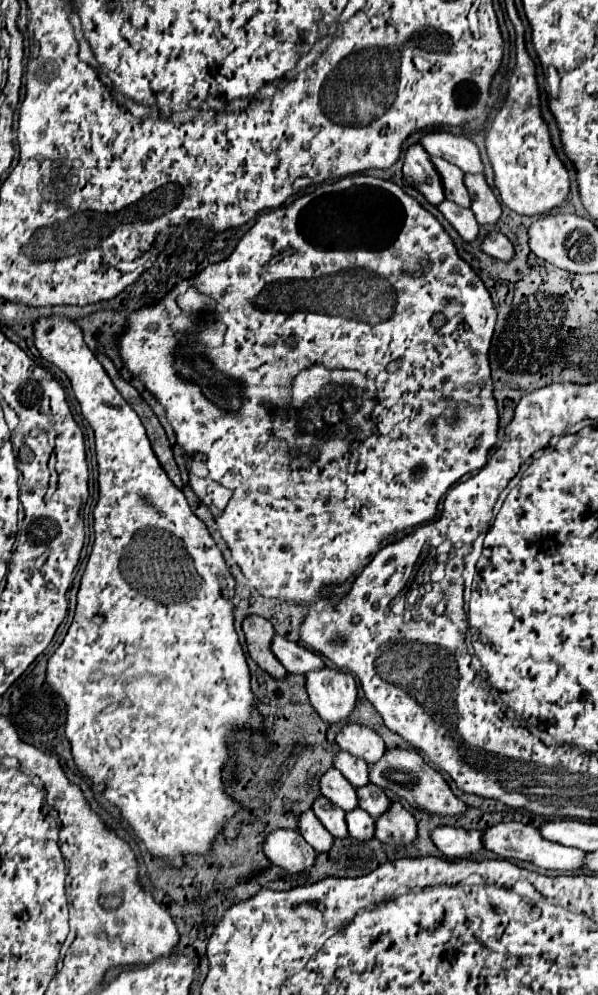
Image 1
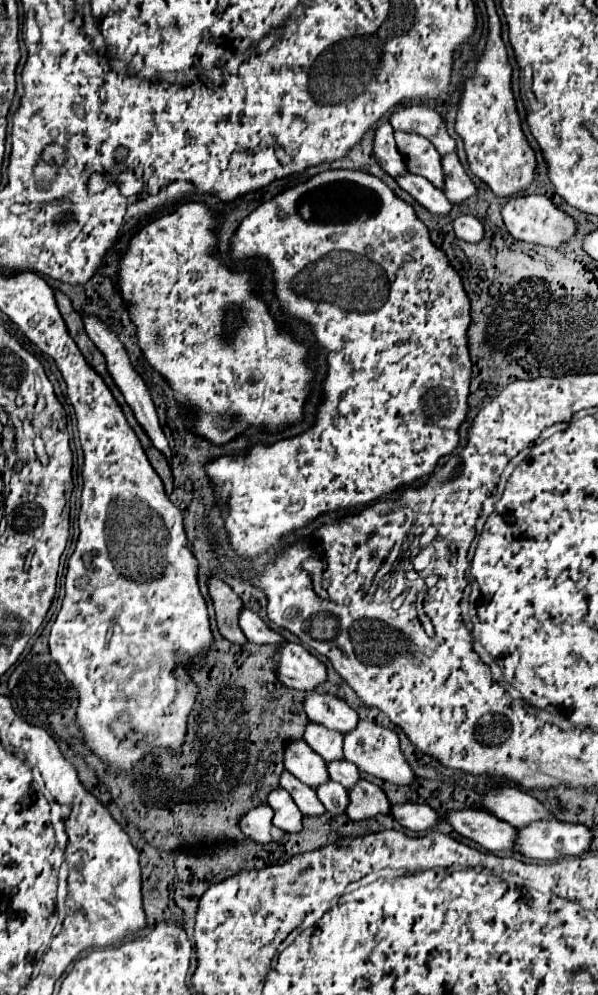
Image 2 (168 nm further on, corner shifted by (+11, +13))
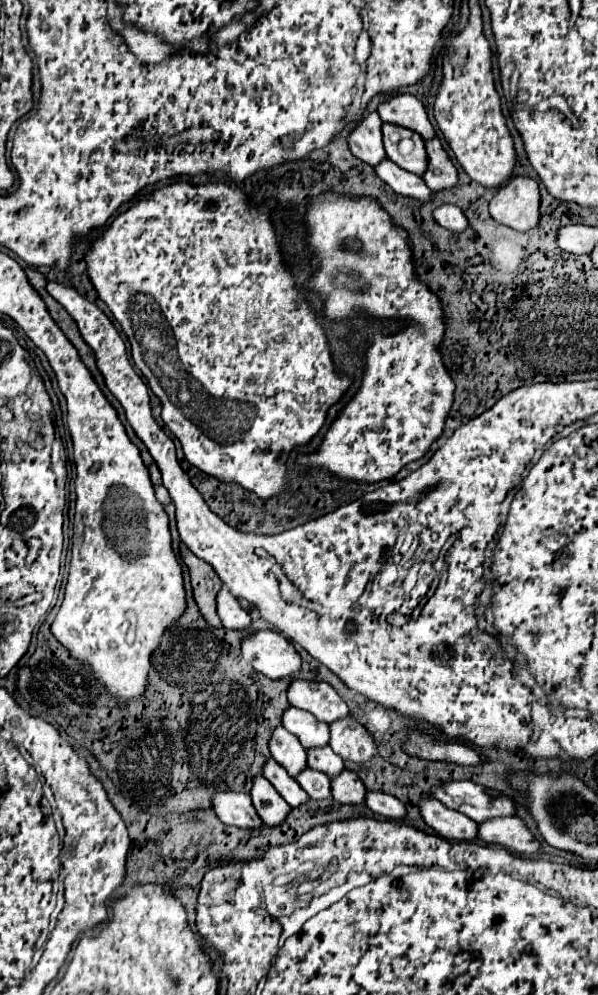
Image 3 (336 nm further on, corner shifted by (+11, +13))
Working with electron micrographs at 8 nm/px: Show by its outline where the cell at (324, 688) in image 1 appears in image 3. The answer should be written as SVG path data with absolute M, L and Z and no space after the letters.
M257 631L241 641L243 659L269 679L293 677L301 671L301 655L277 631Z

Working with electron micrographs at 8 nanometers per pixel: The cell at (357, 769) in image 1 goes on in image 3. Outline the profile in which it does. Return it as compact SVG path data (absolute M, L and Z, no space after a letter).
M291 707L283 715L283 727L297 735L305 749L317 749L329 745L329 725L317 721L309 711Z

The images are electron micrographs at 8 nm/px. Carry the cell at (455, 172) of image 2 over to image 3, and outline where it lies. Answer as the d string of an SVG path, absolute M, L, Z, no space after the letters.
M435 137L431 141L425 141L425 147L427 147L427 155L429 155L429 167L423 175L427 187L435 193L453 189L459 183L459 173L457 173L453 161L449 159L447 151L443 149L441 141Z

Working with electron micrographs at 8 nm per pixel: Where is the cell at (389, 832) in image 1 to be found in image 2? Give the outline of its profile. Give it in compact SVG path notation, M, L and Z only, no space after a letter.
M365 779L357 781L347 793L349 793L347 817L353 821L375 817L379 813L389 813L389 799L385 797L385 793Z

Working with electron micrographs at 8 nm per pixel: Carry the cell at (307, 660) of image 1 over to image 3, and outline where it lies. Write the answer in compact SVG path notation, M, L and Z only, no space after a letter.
M223 587L217 595L217 613L223 627L227 629L247 629L251 625L249 613L239 605L227 587Z

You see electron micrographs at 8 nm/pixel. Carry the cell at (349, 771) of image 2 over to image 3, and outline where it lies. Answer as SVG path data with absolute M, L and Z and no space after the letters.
M319 747L319 749L309 749L307 751L307 761L309 761L309 767L315 769L315 771L321 771L329 777L335 777L337 773L341 773L341 769L345 769L343 765L343 759L333 753L333 749L329 747Z

